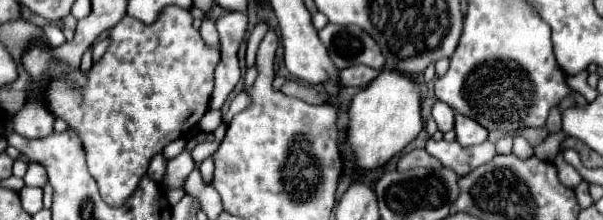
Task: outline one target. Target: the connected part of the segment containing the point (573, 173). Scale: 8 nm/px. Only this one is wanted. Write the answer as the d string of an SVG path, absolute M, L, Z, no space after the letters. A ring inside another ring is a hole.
M558 153L558 155L556 155L556 159L554 159L554 165L556 165L556 169L558 169L558 177L560 177L562 185L566 185L566 187L574 189L574 187L576 187L576 185L582 181L580 173L578 173L578 171L576 171L572 165L568 165L568 163L564 161L562 153Z

